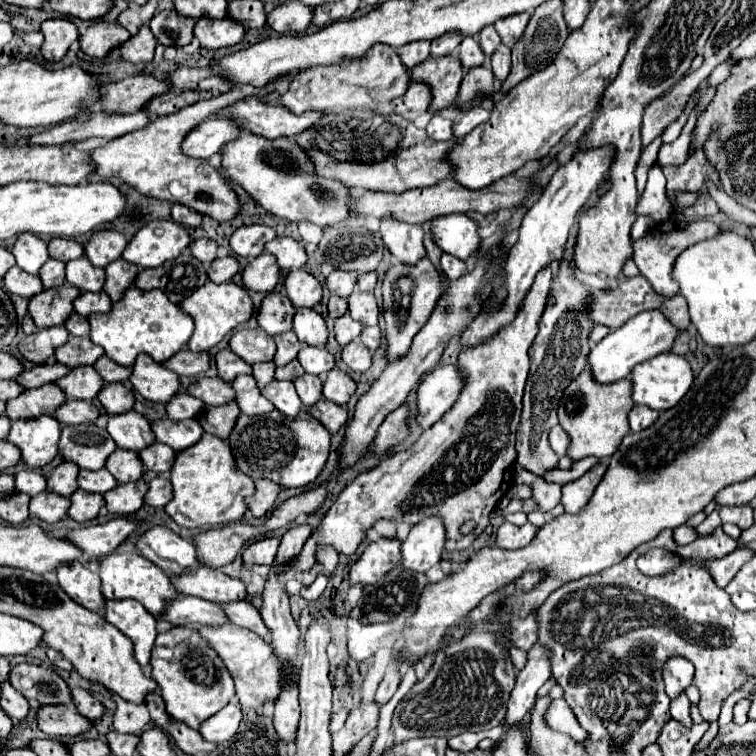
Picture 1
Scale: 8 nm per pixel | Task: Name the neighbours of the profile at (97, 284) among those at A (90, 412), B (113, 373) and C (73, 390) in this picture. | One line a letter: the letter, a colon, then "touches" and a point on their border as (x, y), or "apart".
A: apart
B: apart
C: apart

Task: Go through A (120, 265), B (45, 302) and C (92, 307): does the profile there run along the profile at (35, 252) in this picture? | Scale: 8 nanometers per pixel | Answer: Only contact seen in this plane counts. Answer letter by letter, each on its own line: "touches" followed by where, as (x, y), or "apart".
A: apart
B: apart
C: apart

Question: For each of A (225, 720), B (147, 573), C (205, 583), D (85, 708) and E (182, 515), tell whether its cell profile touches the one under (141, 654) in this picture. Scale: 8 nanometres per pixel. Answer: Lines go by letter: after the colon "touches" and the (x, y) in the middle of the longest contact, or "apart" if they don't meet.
A: apart
B: touches (135, 601)
C: apart
D: apart
E: apart

